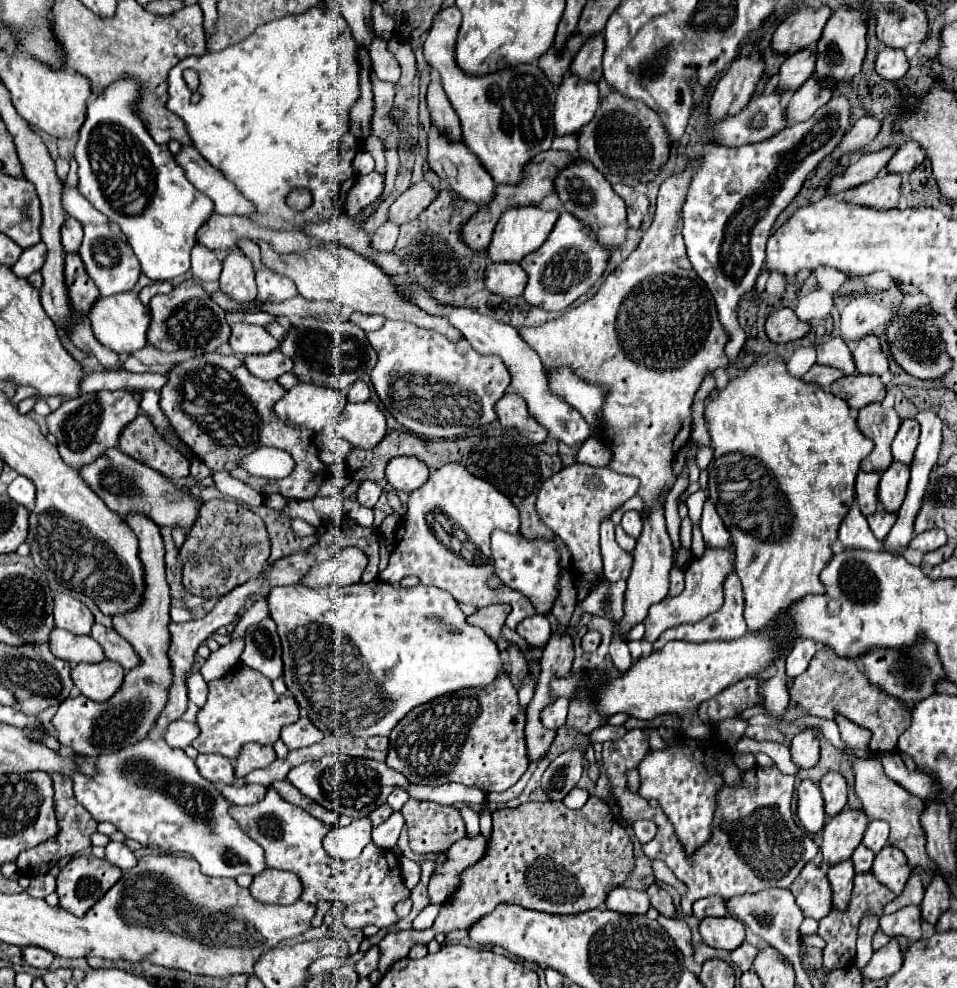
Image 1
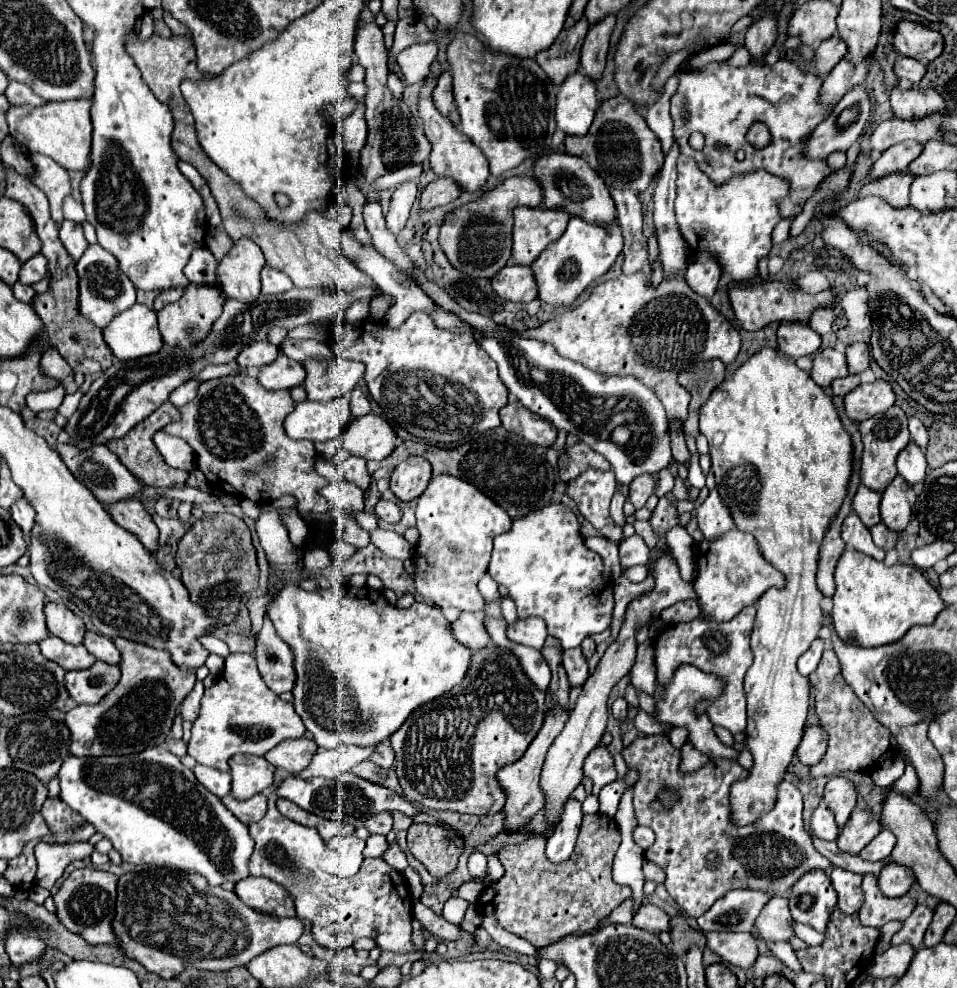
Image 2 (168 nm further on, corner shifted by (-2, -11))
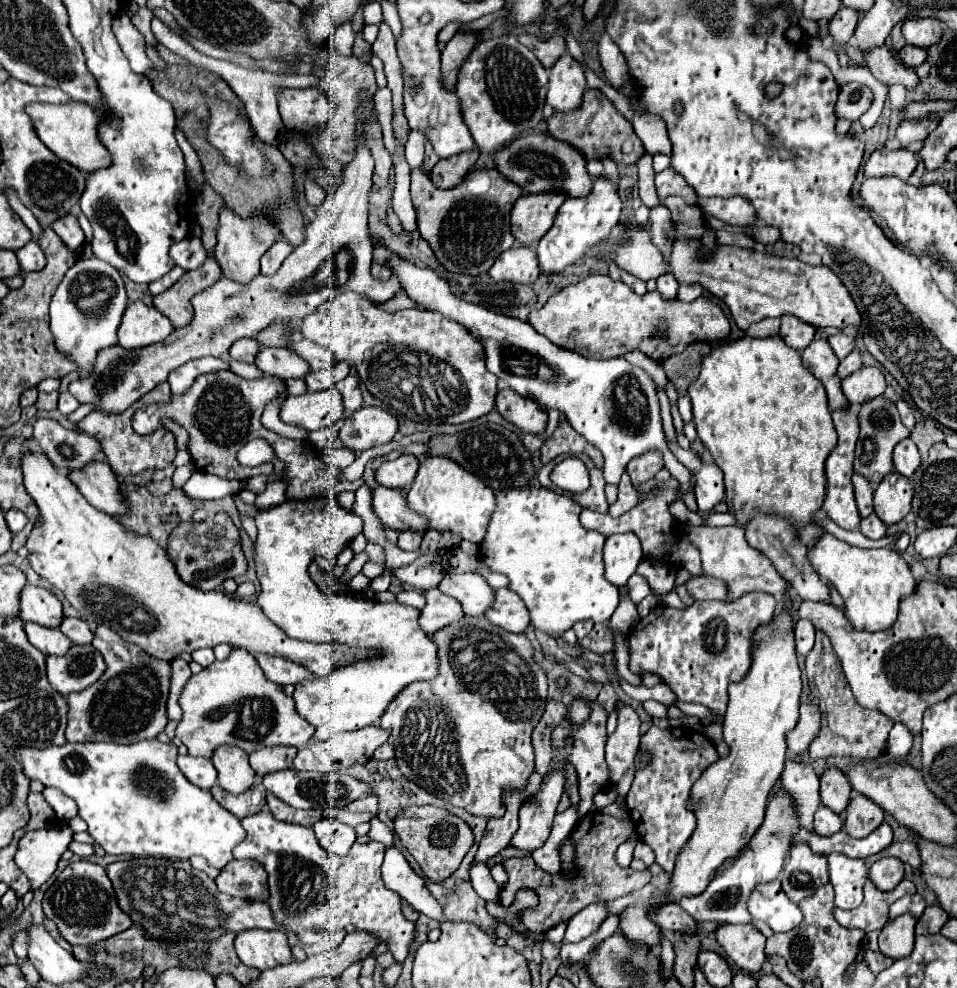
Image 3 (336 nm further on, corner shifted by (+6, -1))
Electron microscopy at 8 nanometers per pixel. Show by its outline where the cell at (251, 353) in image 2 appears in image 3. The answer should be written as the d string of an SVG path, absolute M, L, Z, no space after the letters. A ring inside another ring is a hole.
M240 338L240 340L236 340L236 342L232 344L230 356L232 356L234 360L252 364L254 358L256 358L256 354L258 354L258 350L260 350L260 346L258 346L258 342L256 342L254 338Z

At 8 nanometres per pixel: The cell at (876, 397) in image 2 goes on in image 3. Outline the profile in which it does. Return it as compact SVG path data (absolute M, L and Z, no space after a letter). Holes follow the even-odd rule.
M876 366L860 368L856 374L850 374L846 380L842 380L842 390L850 404L864 404L884 394L884 374Z

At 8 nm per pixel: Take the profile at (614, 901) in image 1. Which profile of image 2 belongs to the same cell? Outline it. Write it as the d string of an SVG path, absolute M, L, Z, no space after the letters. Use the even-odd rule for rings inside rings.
M644 904L638 914L634 916L632 924L636 928L642 928L642 930L648 930L652 934L660 934L660 932L668 932L670 928L670 916L658 908L658 906L652 906L652 904Z

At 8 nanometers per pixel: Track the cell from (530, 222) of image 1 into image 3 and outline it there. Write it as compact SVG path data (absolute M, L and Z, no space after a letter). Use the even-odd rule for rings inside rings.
M556 192L522 196L510 212L514 246L534 248L536 242L552 228L554 216L564 200L566 196Z

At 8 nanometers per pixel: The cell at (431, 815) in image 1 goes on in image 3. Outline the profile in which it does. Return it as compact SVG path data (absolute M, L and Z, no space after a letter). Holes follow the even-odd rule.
M436 806L404 808L394 818L394 832L400 838L402 846L420 864L426 878L430 878L436 884L444 882L448 876L452 876L458 870L462 858L474 844L474 834L472 834L470 826L464 820L460 820L458 816L448 814L444 808L436 808Z

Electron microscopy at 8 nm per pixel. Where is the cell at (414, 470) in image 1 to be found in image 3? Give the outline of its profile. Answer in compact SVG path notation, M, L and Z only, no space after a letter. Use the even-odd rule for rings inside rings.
M402 454L396 460L382 464L376 470L376 480L378 480L378 484L382 484L386 488L402 490L412 484L412 480L416 478L416 472L418 472L418 458L410 456L410 454Z

